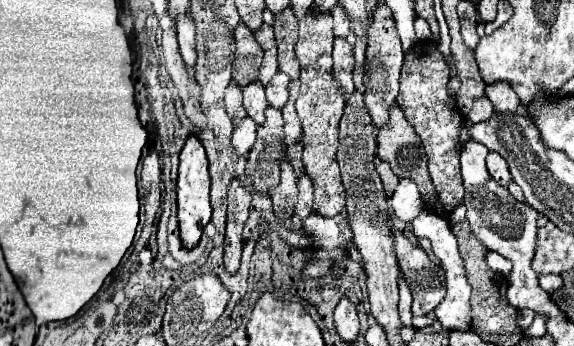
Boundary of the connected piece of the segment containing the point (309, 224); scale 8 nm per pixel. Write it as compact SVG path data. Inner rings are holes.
M308 216L304 220L304 228L310 232L310 236L314 238L314 246L312 246L312 262L306 266L304 276L316 278L316 276L324 276L328 274L330 266L338 260L342 260L346 256L346 242L352 240L352 232L348 222L344 222L344 226L340 224L342 218L334 216L334 218L324 218L324 216Z

